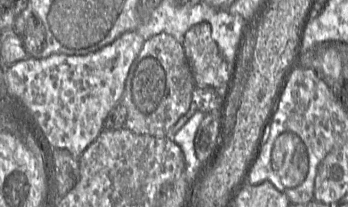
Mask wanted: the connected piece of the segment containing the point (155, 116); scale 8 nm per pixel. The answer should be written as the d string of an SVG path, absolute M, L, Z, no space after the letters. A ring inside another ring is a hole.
M160 33L144 41L131 65L121 102L127 110L125 128L153 137L166 137L168 131L190 108L195 82L182 43Z

